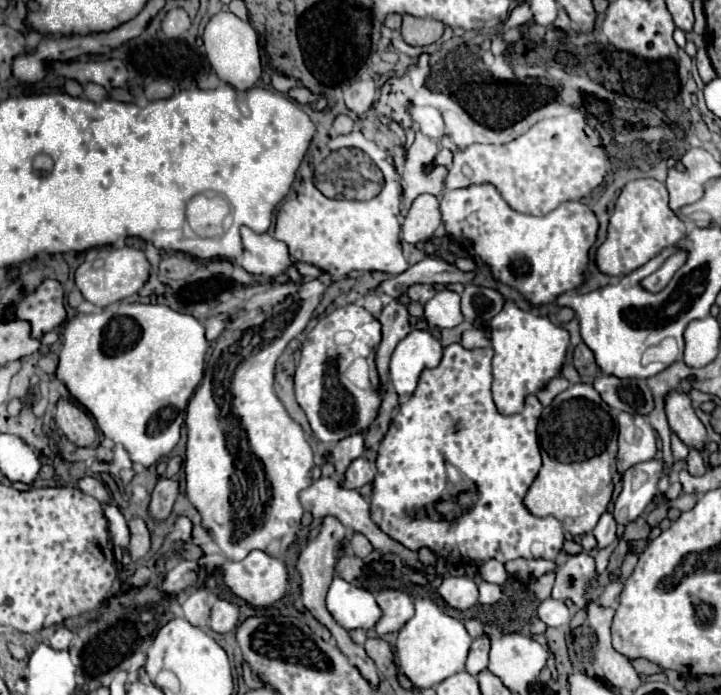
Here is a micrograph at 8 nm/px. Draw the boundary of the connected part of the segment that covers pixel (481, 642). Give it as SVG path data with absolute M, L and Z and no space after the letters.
M488 635L476 637L474 643L472 643L472 647L470 647L468 661L466 661L466 671L468 671L470 675L478 675L480 671L486 669L488 651L490 651L490 637L488 637Z

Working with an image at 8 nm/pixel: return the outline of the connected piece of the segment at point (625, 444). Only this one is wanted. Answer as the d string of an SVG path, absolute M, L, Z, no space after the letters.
M620 413L618 425L618 465L624 471L656 455L656 433L646 417Z

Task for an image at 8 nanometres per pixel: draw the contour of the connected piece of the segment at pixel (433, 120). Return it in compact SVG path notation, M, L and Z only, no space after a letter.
M412 107L410 113L412 113L414 121L418 123L418 127L424 135L428 135L436 141L440 141L446 135L442 115L434 107Z

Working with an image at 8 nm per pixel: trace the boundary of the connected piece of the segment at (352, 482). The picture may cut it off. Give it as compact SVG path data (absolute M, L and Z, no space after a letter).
M358 457L350 463L348 471L346 471L346 481L344 481L344 487L346 489L360 489L362 485L370 483L374 479L374 469L372 469L372 463L364 457Z

